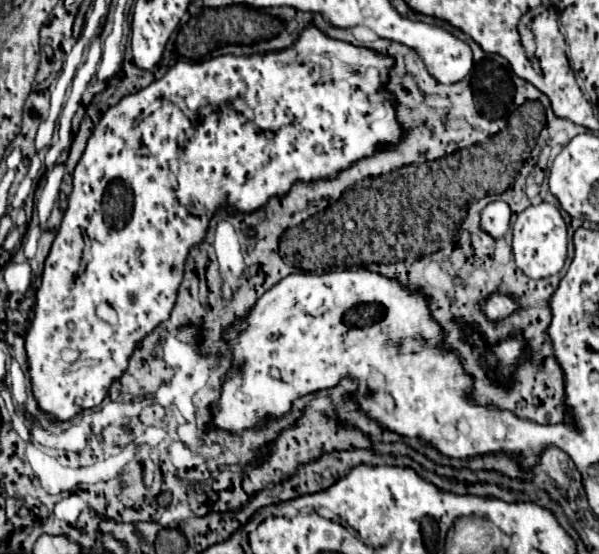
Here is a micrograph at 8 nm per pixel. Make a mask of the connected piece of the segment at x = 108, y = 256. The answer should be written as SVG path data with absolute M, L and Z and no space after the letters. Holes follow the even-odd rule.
M307 27L303 33L301 33L301 37L299 37L299 41L291 47L291 49L285 49L285 51L275 51L275 53L265 53L265 55L251 55L251 57L233 57L233 55L223 55L223 57L215 57L215 59L207 59L207 61L201 61L201 63L179 63L179 65L173 65L171 69L169 69L169 73L165 73L165 77L161 77L159 81L155 81L155 83L151 83L149 87L145 87L145 89L141 89L141 91L137 91L137 93L133 93L133 95L127 95L127 97L123 97L117 105L113 105L113 107L109 107L107 109L107 113L101 117L101 121L97 123L97 127L93 129L93 135L89 137L89 143L87 143L87 149L85 149L85 153L83 153L83 157L81 157L81 161L77 163L77 167L75 167L75 171L73 171L73 191L71 191L71 195L69 195L69 207L67 207L67 211L65 211L65 217L63 217L63 223L61 223L61 227L59 227L59 233L57 233L57 237L55 237L55 241L53 241L53 245L51 245L51 251L49 251L49 255L47 255L47 259L45 259L45 269L43 269L43 279L41 279L41 287L39 287L39 291L37 291L37 307L35 307L35 317L33 317L33 323L31 323L31 327L27 329L27 335L25 335L25 349L27 349L27 357L29 357L29 375L31 375L31 385L33 385L33 393L35 393L35 397L37 397L37 401L39 401L39 407L43 409L43 411L47 411L47 413L51 413L51 415L55 415L57 419L61 419L61 421L67 421L67 419L71 419L73 415L77 415L79 411L83 411L83 409L89 409L89 407L95 407L95 405L99 405L103 399L105 399L105 395L107 395L107 391L109 391L109 385L111 385L111 381L113 379L117 379L125 369L127 369L127 361L129 361L129 355L131 355L131 351L135 349L135 345L147 335L147 333L151 333L159 323L163 323L165 319L169 319L169 313L171 313L171 309L173 309L173 305L175 305L175 299L177 299L177 287L179 287L179 283L181 283L181 279L183 279L183 265L185 265L185 257L187 257L187 253L189 253L189 249L195 245L195 243L199 243L203 237L205 237L205 229L207 229L207 223L209 223L209 219L213 217L213 213L217 211L217 209L229 209L229 211L243 211L243 213L251 213L251 211L257 211L259 207L263 207L267 201L269 201L269 197L283 197L285 193L287 193L287 189L291 189L291 185L295 183L295 181L313 181L313 179L323 179L323 177L333 177L335 173L337 173L337 169L343 169L343 167L347 167L347 165L351 165L353 161L357 161L357 159L361 159L361 153L363 153L363 157L367 155L367 153L371 153L379 143L397 143L399 139L401 139L401 135L403 135L403 129L401 129L401 125L395 121L395 115L393 115L393 103L391 103L391 97L383 91L383 83L379 83L379 81L385 81L387 79L387 57L381 57L379 53L375 53L375 51L371 51L371 49L363 49L363 47L353 47L353 45L349 45L349 43L343 43L343 41L335 41L335 39L331 39L331 37L327 37L325 33L321 33L317 27ZM347 65L351 65L353 69L351 71L347 71L345 73L345 69L343 67L347 67ZM373 67L381 67L381 69L377 69L377 73L375 75L369 75L367 71L369 69L373 69ZM355 71L359 71L359 75L361 77L369 77L369 81L365 83L365 85L351 85L347 79L349 79L349 73L355 73ZM229 101L243 101L245 105L249 105L251 107L251 119L243 113L243 111L237 111L237 109L231 109L229 107ZM169 159L175 159L177 161L177 173L173 173L171 169L169 169ZM99 303L109 303L117 313L119 313L119 321L117 316L117 323L115 325L109 325L109 323L105 323L105 321L101 321L97 315L95 315L95 309L97 309L97 305ZM63 349L73 349L73 351L77 351L79 353L79 357L73 361L73 363L67 363L67 361L63 361L61 359L61 353L63 353Z

